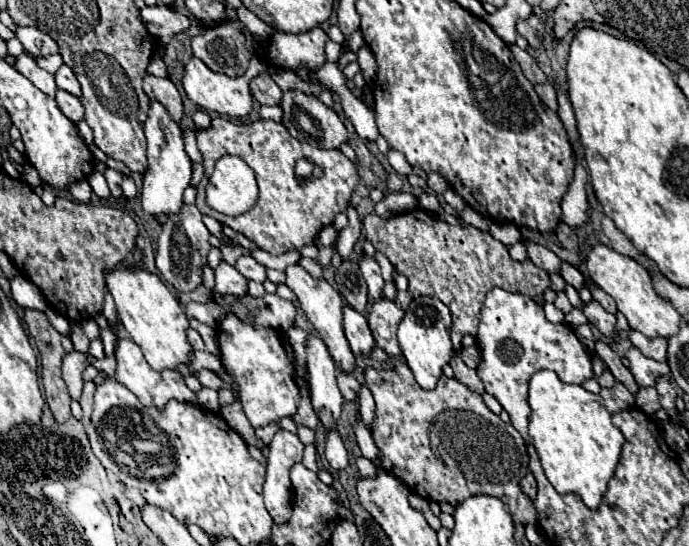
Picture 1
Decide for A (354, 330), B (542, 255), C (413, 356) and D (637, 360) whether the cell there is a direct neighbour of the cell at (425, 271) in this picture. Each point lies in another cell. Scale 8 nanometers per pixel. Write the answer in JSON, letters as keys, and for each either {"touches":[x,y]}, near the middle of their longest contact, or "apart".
{"A":"apart","B":{"touches":[537,266]},"C":{"touches":[450,316]},"D":"apart"}

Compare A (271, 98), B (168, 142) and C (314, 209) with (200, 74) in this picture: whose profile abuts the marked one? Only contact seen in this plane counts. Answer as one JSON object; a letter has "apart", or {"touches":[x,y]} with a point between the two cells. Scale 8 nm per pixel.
{"A":{"touches":[252,79]},"B":"apart","C":{"touches":[226,116]}}

